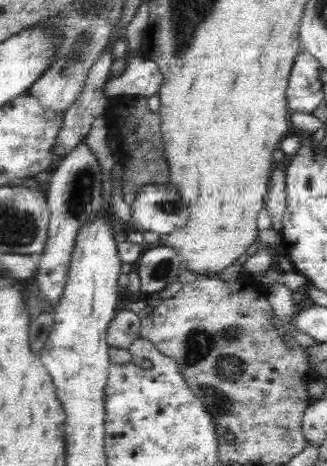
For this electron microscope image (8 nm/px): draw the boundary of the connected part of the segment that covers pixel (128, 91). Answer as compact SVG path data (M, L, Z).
M139 55L128 56L129 63L120 77L111 77L103 87L104 95L109 99L126 94L127 96L144 96L148 99L158 94L163 82L158 65L145 60Z

